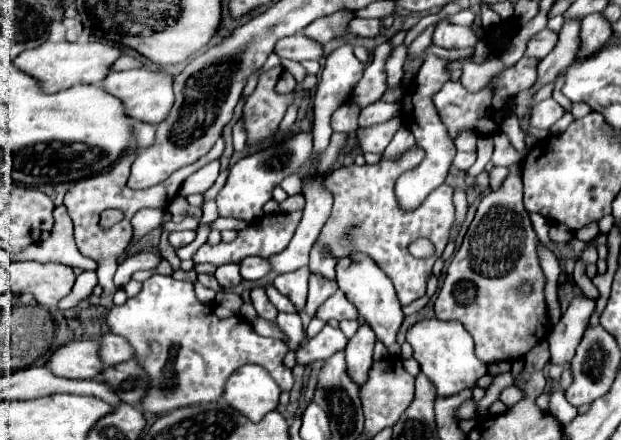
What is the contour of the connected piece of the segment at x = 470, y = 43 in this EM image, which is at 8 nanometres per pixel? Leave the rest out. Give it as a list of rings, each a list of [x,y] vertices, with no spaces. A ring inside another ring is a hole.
[[[441,19],[435,25],[433,33],[433,45],[443,47],[443,49],[465,49],[465,47],[475,47],[477,37],[471,27],[459,27],[451,25],[449,21]]]

